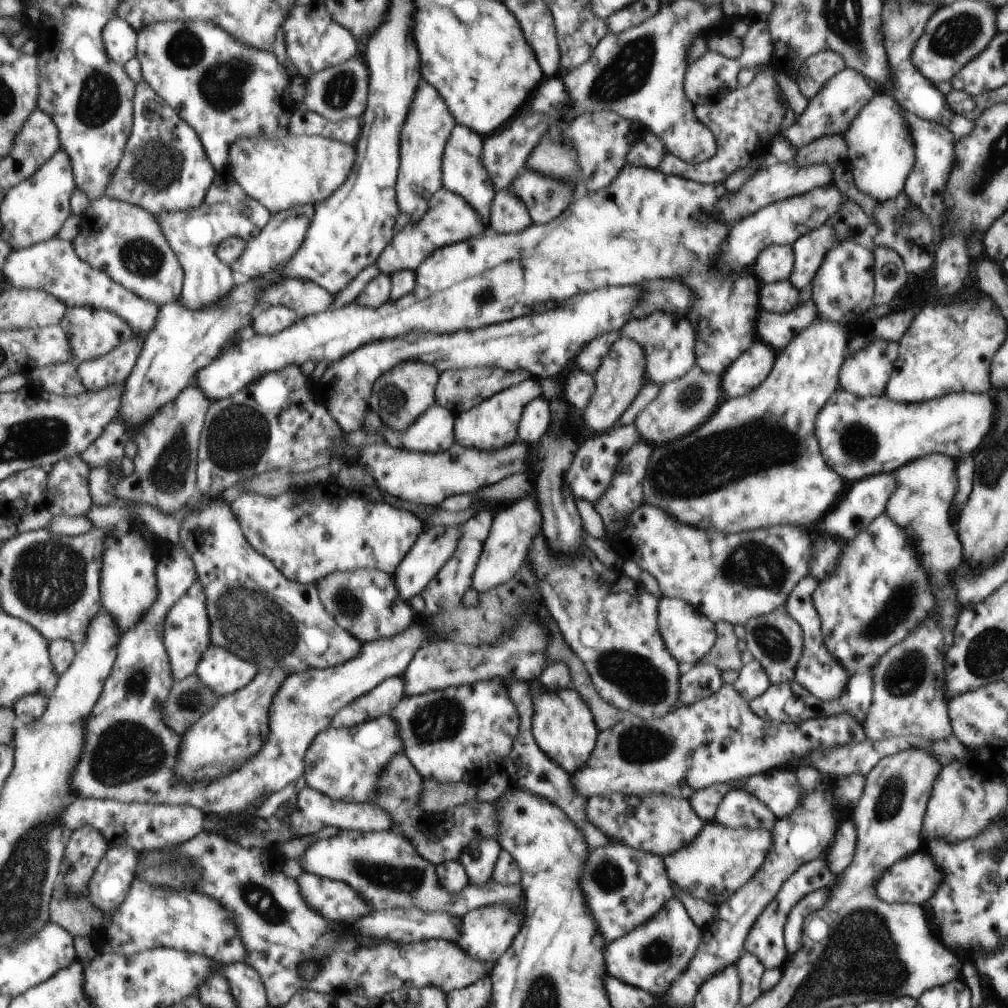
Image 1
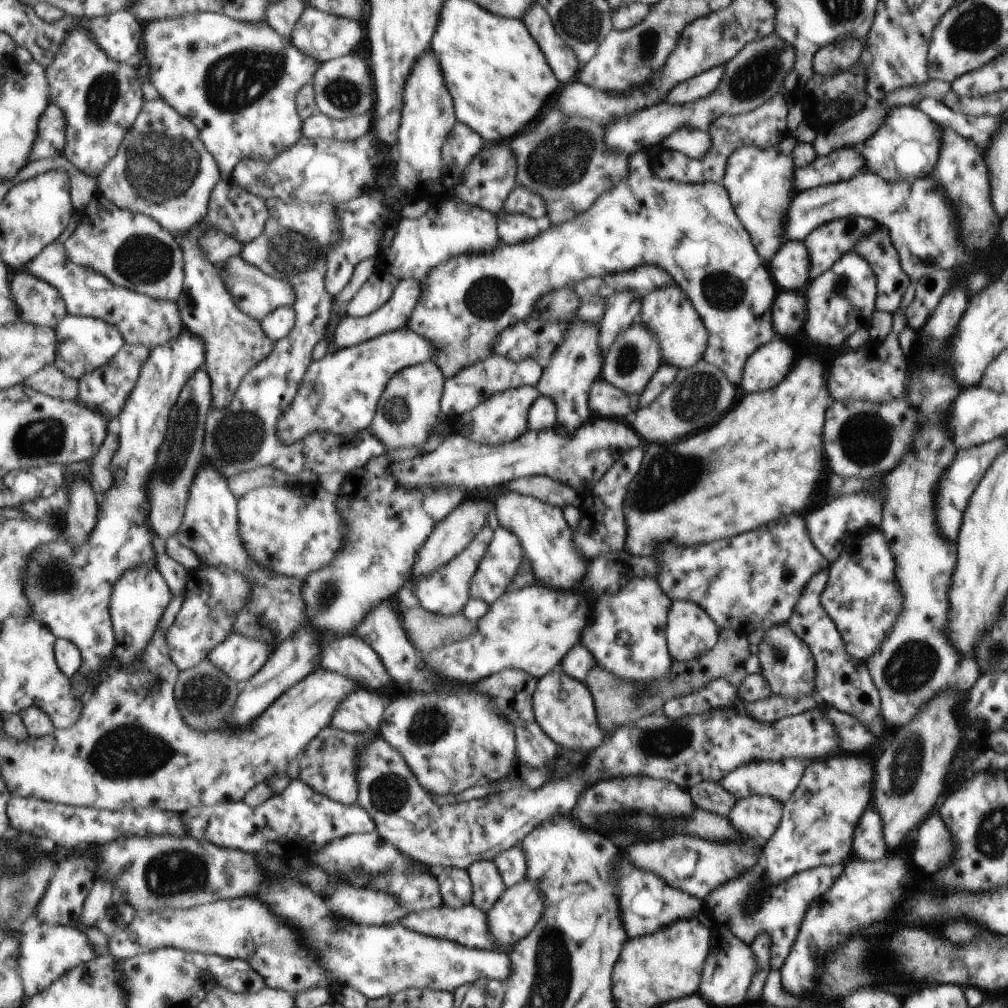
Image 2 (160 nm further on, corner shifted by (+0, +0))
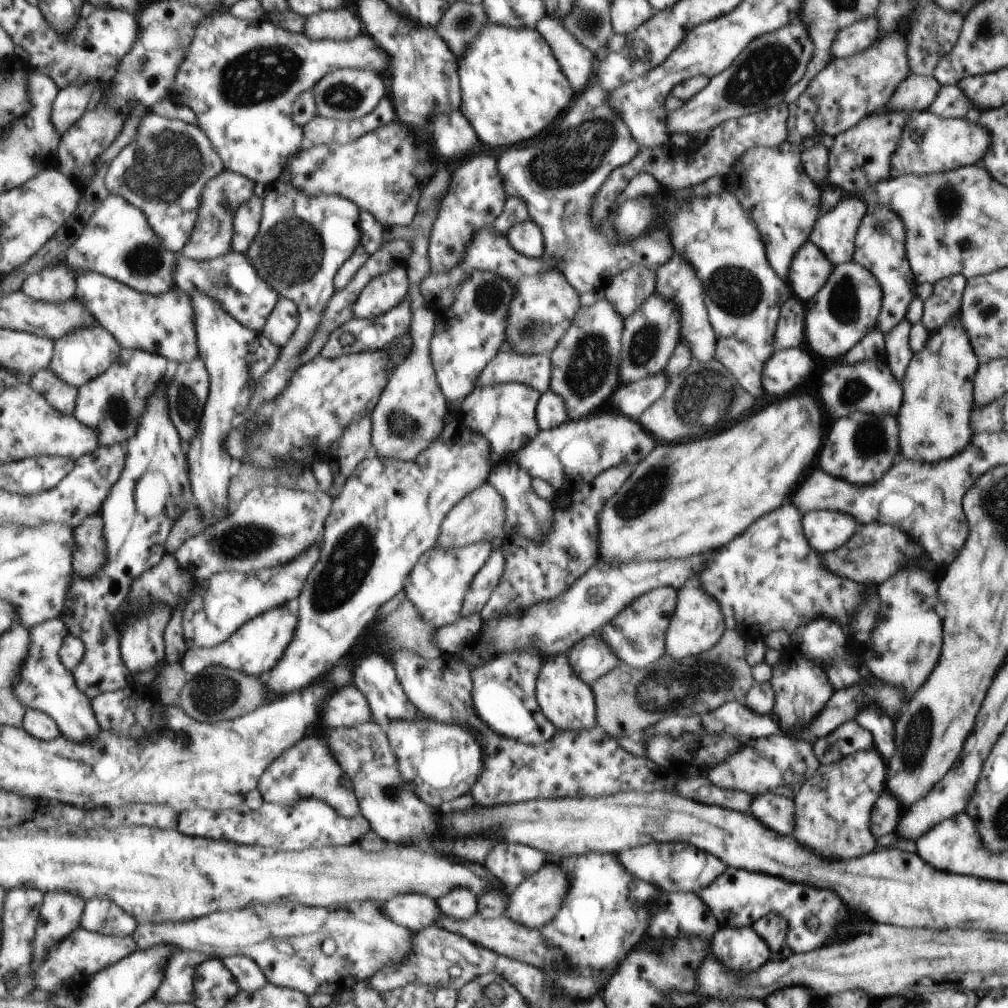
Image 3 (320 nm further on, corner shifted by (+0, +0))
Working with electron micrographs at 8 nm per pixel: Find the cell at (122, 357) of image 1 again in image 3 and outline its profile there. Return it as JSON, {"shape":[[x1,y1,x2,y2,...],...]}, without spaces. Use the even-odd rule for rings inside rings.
{"shape":[[123,348,119,358,109,369,97,378,90,380,86,385,78,388,78,397,73,415,79,419,79,422,98,432,101,447,125,445,130,438,136,435,139,428,140,416,146,411,149,397,153,396,162,385,166,385,163,380,165,380,167,364,169,364,167,359,160,354,153,354,149,351]]}

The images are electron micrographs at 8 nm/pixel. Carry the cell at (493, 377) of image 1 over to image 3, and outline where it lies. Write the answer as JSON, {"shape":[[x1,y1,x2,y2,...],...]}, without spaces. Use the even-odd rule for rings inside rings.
{"shape":[[503,341,493,360,485,366,476,386,519,383,534,387,540,394,550,388,550,355,518,355]]}

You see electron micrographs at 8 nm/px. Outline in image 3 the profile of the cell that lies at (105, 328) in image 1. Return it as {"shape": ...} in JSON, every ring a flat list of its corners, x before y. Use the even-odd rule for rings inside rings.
{"shape":[[101,326,89,327,87,330,80,328,56,342,53,362,48,369,68,385,81,388,109,369,119,358,122,350,122,344,106,328]]}

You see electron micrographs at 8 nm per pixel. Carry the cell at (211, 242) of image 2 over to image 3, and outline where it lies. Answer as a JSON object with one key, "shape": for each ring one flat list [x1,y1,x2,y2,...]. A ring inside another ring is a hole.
{"shape":[[225,169,218,177,207,184,202,194,202,208,198,222,187,246,181,254,188,259,209,261,212,258,222,257,233,250,235,236,235,217,238,208,249,202,255,190,255,182,247,175]]}

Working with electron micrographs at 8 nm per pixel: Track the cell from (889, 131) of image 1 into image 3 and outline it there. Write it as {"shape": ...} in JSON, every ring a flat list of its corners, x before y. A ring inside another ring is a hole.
{"shape":[[929,111,916,112,902,130,901,140,890,158,890,165,899,175,919,176,953,170,981,160,991,143,990,132,975,121,964,118,939,118]]}

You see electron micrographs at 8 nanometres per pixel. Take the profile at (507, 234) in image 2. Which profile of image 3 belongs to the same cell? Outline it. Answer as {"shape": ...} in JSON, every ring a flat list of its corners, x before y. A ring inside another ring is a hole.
{"shape":[[525,221,513,225,509,230,509,240,511,246,518,251,519,254,531,257,542,257,545,242,543,242,541,228,533,221]]}

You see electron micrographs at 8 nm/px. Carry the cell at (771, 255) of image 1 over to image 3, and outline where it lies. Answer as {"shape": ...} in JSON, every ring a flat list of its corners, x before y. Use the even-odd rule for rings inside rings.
{"shape":[[805,241,793,255,788,270,792,292,807,302,828,281,832,262,811,241]]}

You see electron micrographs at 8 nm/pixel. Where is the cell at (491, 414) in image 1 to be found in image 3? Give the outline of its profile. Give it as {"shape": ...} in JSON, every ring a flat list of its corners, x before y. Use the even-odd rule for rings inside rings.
{"shape":[[497,383,475,387,464,399,460,409,463,424,482,434,490,444,495,464,509,459,520,448,527,446,539,432,537,404,541,394,519,383]]}

